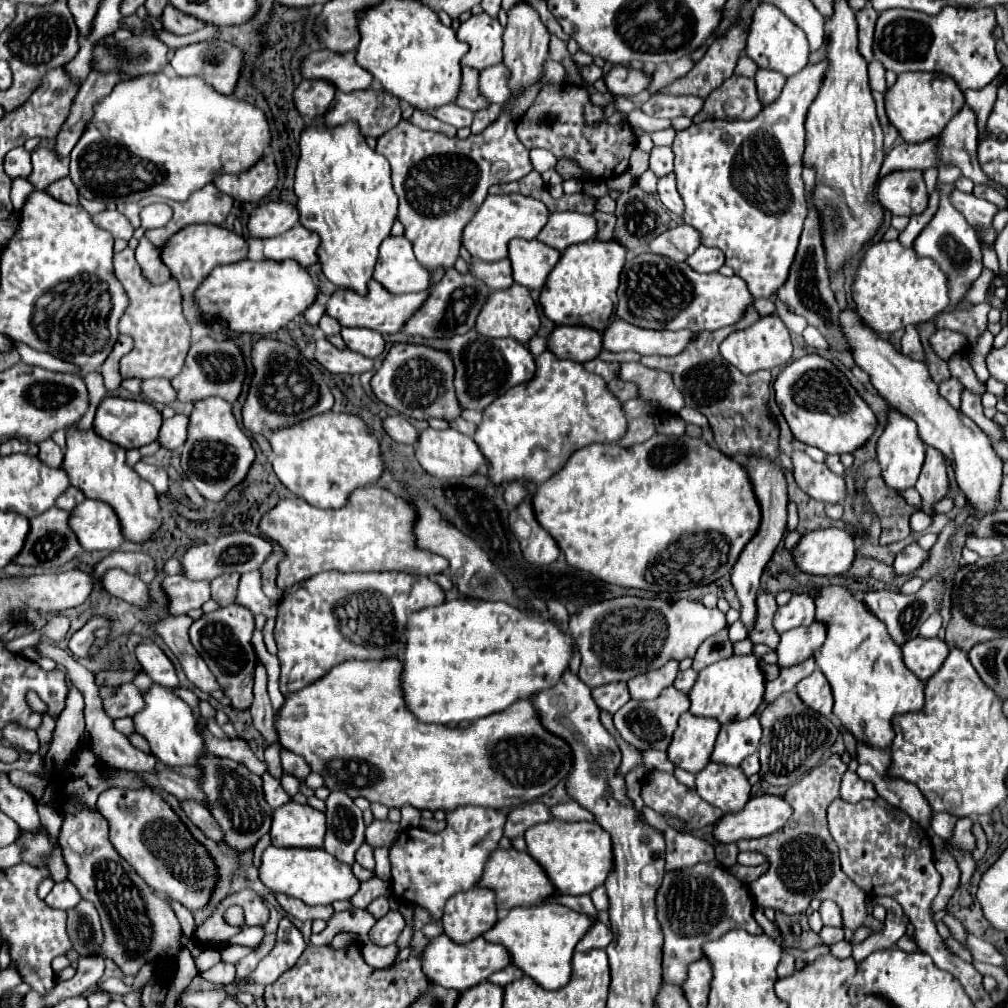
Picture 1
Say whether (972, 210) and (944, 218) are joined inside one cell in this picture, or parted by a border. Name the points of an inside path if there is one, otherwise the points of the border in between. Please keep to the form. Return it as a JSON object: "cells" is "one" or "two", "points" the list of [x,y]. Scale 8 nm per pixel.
{"cells":"two","points":[[956,188],[951,193],[951,203],[957,211],[960,211],[960,214],[963,214],[967,223],[976,229],[978,240],[982,246]]}

